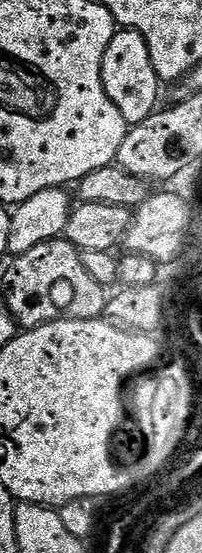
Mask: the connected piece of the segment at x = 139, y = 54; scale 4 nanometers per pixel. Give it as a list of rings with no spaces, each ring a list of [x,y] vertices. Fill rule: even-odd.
[[[120,28],[115,38],[109,43],[103,60],[103,82],[109,99],[121,111],[128,126],[149,119],[156,112],[159,101],[159,85],[161,79],[153,67],[153,59],[149,55],[149,47],[145,39],[136,29]],[[156,104],[156,105],[155,105]]]

